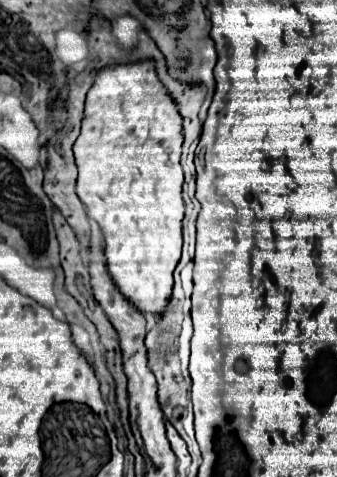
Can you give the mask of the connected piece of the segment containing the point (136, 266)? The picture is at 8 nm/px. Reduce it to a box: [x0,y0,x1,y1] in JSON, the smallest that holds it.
[74,60,184,318]

